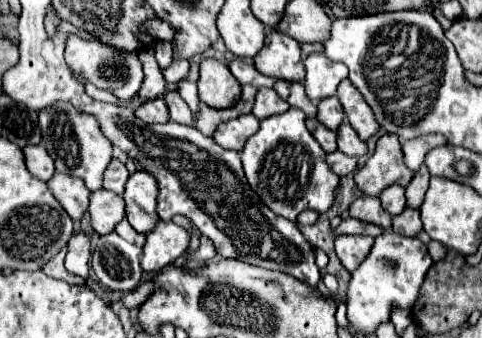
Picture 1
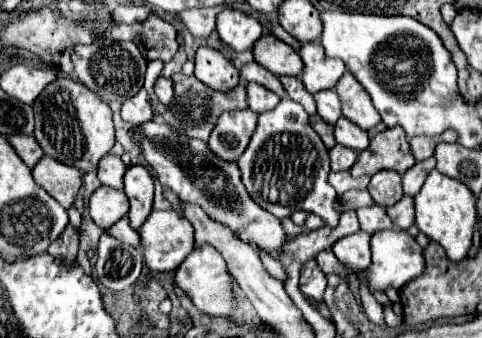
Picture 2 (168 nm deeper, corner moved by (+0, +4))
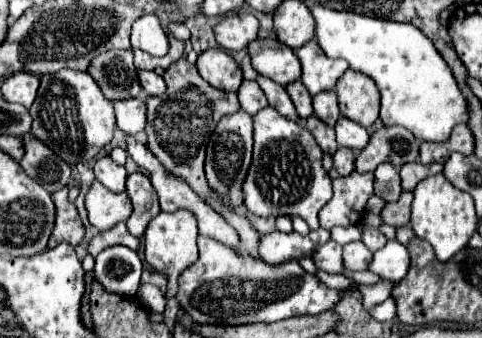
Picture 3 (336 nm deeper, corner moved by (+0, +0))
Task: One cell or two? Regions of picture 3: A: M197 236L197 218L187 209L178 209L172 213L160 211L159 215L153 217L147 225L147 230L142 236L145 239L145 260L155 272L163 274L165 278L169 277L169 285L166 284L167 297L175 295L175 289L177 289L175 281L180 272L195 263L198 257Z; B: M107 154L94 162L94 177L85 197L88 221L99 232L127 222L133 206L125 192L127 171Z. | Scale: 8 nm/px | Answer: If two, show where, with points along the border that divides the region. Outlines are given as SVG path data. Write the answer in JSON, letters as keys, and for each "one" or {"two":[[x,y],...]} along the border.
{"A":"one","B":{"two":[[95,180],[97,179],[110,190],[124,192]]}}

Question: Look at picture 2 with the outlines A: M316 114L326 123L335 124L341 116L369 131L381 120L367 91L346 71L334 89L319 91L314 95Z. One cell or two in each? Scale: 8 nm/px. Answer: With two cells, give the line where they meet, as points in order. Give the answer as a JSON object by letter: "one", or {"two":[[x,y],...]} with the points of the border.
{"A":{"two":[[333,90],[336,92],[341,105],[342,115]]}}

